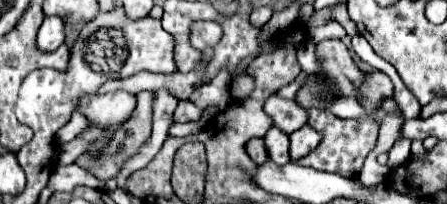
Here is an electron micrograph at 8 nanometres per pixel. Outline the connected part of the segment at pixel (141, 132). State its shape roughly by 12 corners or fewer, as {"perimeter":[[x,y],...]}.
{"perimeter":[[139,91],[133,117],[105,155],[77,159],[101,181],[115,179],[151,137],[153,91]]}

